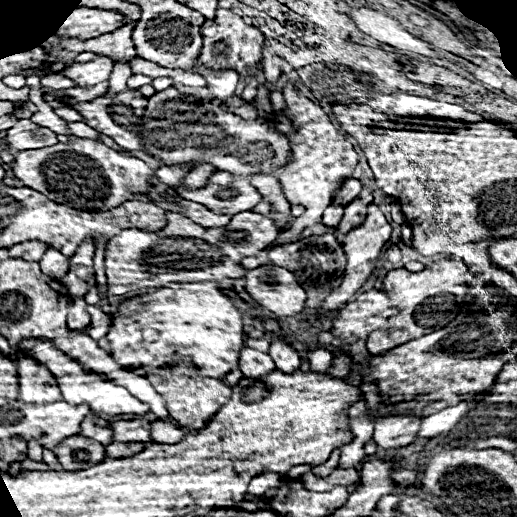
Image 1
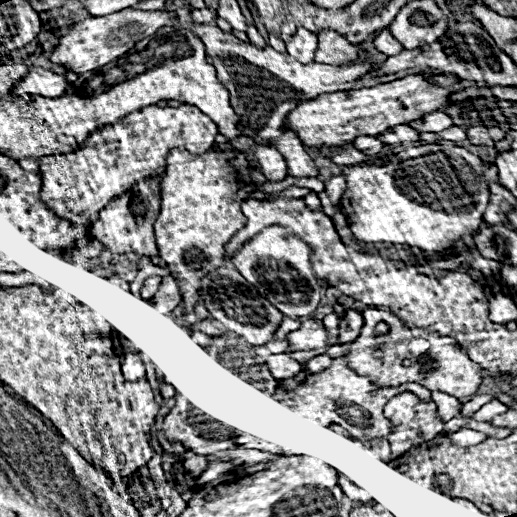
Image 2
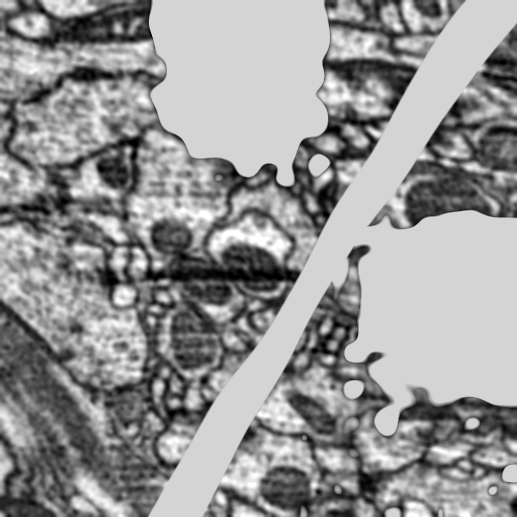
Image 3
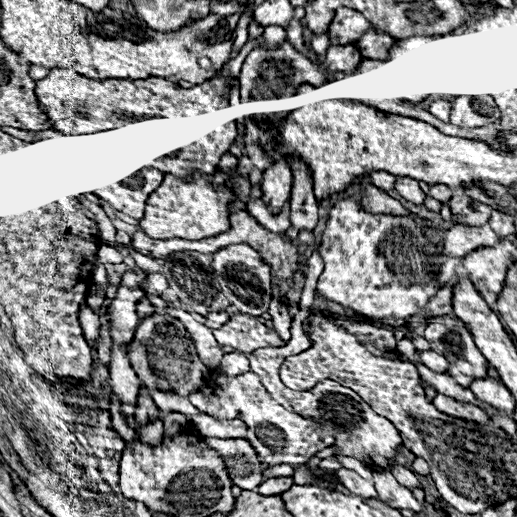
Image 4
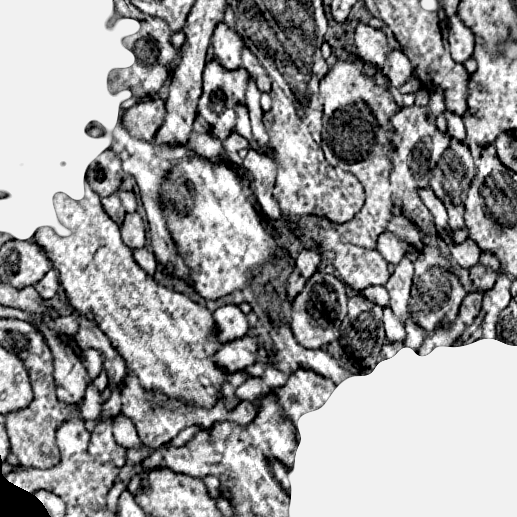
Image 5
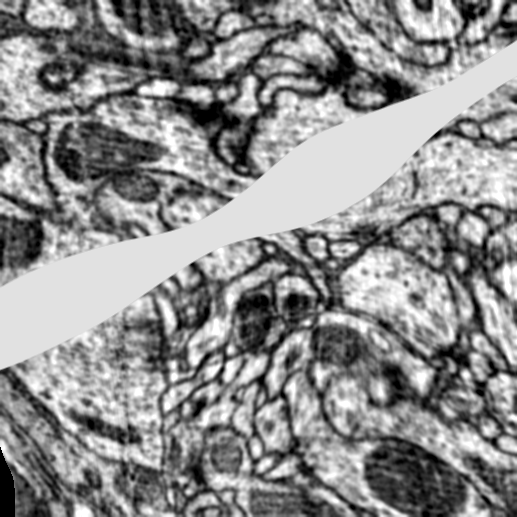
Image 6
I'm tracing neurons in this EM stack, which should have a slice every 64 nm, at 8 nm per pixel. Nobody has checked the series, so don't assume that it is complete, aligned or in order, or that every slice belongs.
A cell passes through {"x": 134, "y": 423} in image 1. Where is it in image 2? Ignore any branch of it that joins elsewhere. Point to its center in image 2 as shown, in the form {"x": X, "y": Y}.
{"x": 403, "y": 134}

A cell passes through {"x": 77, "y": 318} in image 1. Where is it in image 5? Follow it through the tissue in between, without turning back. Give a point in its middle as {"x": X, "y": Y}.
{"x": 211, "y": 147}

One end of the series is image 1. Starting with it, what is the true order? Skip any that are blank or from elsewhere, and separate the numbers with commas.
1, 6, 5, 4, 2, 3

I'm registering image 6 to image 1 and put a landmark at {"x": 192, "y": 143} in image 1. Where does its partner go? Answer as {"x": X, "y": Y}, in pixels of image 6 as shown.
{"x": 270, "y": 491}

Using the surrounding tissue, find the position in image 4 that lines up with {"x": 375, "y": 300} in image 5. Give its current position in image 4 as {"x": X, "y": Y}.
{"x": 208, "y": 313}

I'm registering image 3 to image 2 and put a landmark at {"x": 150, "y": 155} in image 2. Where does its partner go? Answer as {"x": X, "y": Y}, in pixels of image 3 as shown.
{"x": 126, "y": 130}

